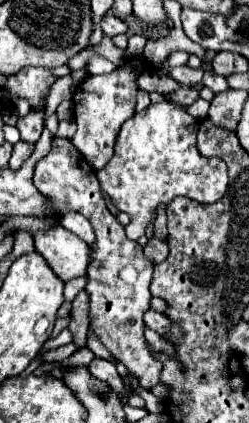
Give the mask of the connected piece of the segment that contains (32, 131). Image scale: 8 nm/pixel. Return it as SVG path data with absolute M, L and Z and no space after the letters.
M43 110L29 112L25 118L19 118L17 128L21 132L23 142L35 144L39 140L39 136L41 136L41 130L43 130Z

